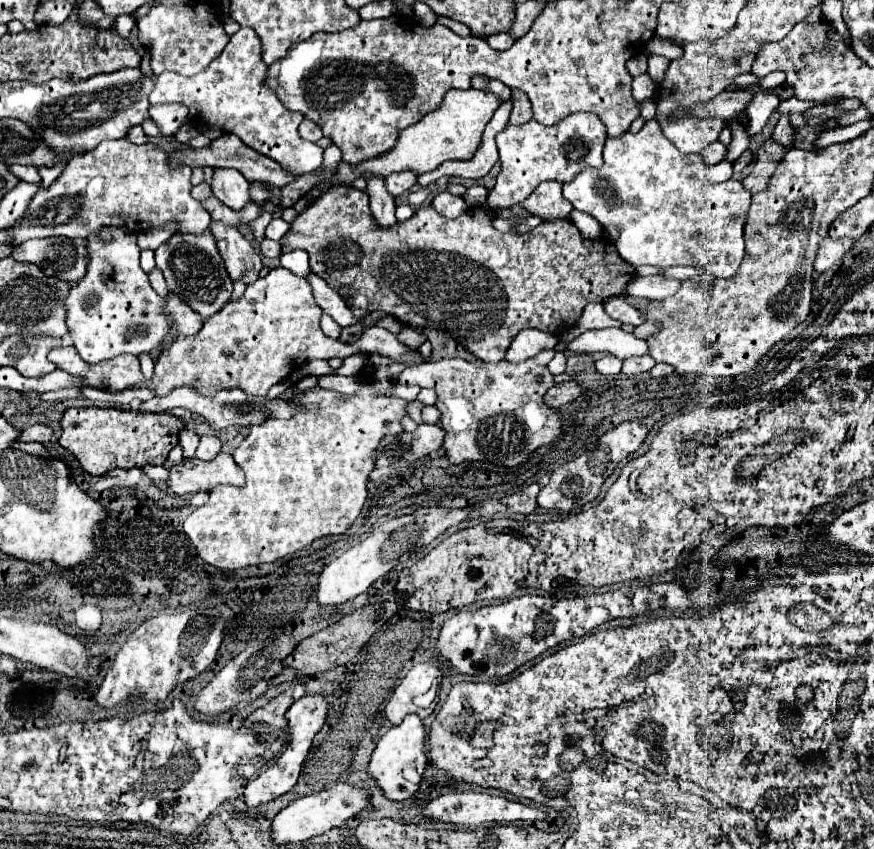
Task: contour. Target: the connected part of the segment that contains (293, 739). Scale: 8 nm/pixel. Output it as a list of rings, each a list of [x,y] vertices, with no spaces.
[[[306,694],[304,698],[300,698],[298,702],[294,702],[290,706],[290,710],[286,712],[286,722],[288,722],[288,744],[284,748],[284,752],[280,754],[280,758],[276,760],[276,764],[272,768],[266,768],[258,778],[250,780],[244,788],[244,804],[248,808],[258,808],[260,804],[266,804],[270,800],[280,798],[282,794],[290,792],[300,776],[302,770],[302,762],[308,756],[308,750],[312,746],[312,738],[320,732],[320,728],[324,726],[326,720],[326,712],[328,712],[328,704],[324,702],[322,694]]]

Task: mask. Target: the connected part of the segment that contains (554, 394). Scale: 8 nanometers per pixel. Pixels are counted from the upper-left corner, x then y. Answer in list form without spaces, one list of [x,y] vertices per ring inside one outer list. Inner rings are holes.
[[[578,382],[556,384],[556,386],[552,386],[552,390],[548,390],[546,402],[552,408],[560,408],[560,406],[564,406],[568,402],[574,402],[582,392],[584,392],[584,386],[580,386]]]

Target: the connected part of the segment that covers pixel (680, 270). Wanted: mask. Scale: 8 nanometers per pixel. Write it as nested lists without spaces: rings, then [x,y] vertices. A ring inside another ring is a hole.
[[[672,266],[672,268],[666,268],[662,276],[670,276],[670,278],[678,278],[678,280],[688,280],[692,276],[700,276],[700,274],[706,274],[708,270],[706,268],[684,268],[684,266]]]

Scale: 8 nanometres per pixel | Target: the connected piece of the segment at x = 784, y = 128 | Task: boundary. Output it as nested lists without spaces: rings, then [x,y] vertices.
[[[785,113],[781,114],[772,138],[776,142],[780,142],[786,150],[790,150],[793,148],[792,140],[794,140],[794,133],[794,129],[790,125],[790,115]]]

